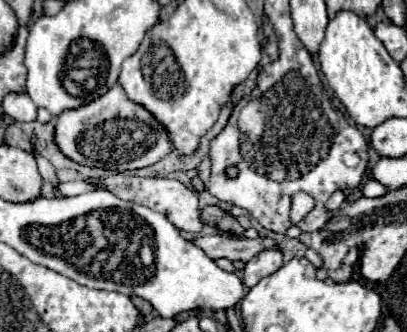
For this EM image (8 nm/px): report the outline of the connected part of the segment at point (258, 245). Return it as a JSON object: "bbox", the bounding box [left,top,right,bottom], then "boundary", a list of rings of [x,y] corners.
{"bbox":[194,233,278,263],"boundary":[[[216,233],[216,235],[208,235],[208,237],[200,237],[194,241],[200,249],[204,249],[204,253],[210,259],[220,259],[226,257],[230,261],[244,261],[248,263],[256,253],[264,251],[264,249],[274,249],[278,247],[278,243],[270,237],[258,237],[258,239],[240,239],[236,235],[228,235],[228,233]]]}

